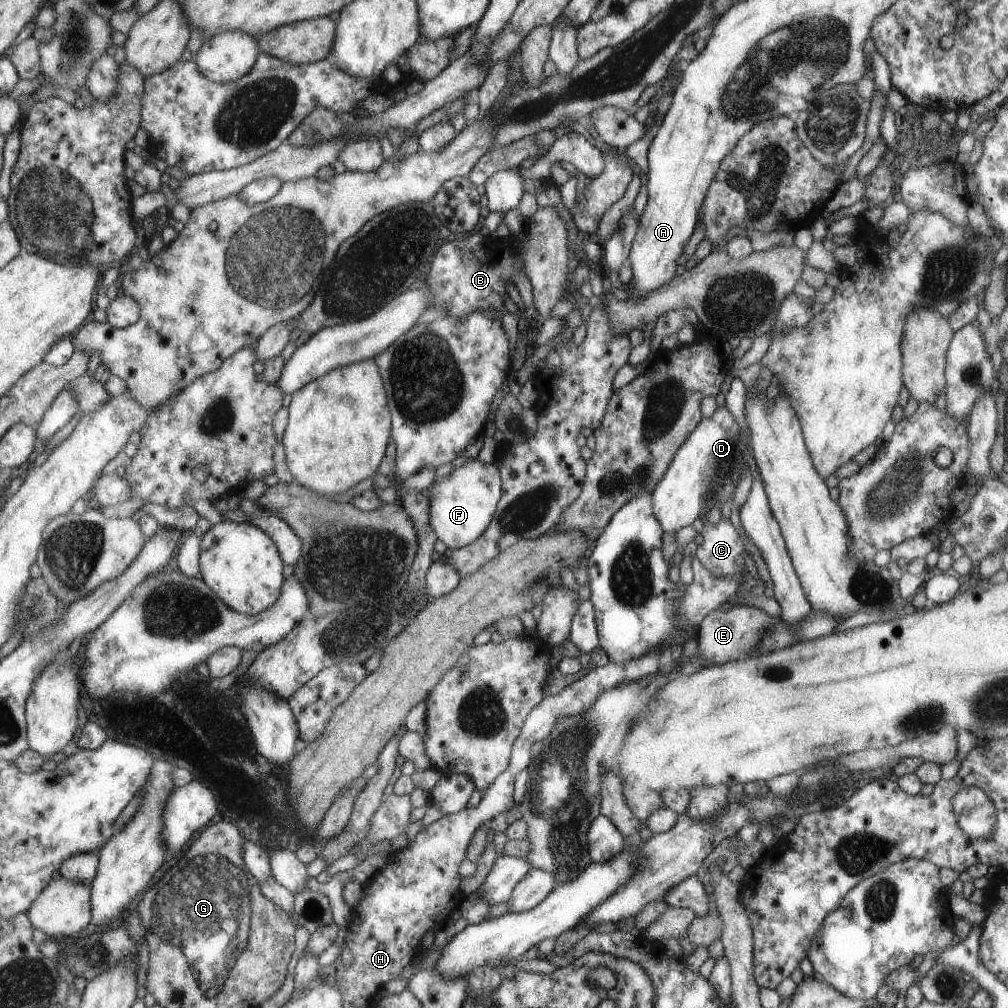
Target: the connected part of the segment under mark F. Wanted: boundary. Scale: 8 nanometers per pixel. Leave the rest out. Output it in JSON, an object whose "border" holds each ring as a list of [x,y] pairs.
{"border":[[[468,458],[462,466],[455,467],[448,476],[438,478],[428,486],[430,491],[429,526],[436,539],[449,550],[472,543],[488,526],[496,504],[503,494],[499,464],[481,463],[477,458]]]}

